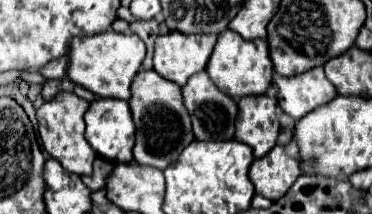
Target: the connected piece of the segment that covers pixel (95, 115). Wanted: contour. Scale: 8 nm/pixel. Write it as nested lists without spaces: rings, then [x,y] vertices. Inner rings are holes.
[[[98,97],[90,103],[90,109],[86,111],[86,141],[96,151],[96,155],[106,157],[114,163],[126,163],[132,161],[132,147],[134,147],[134,121],[128,107],[128,101],[124,99],[104,99]]]

